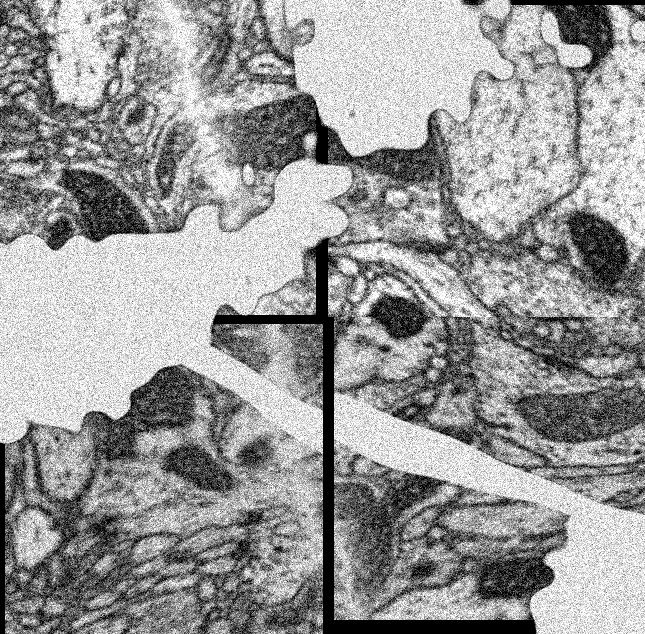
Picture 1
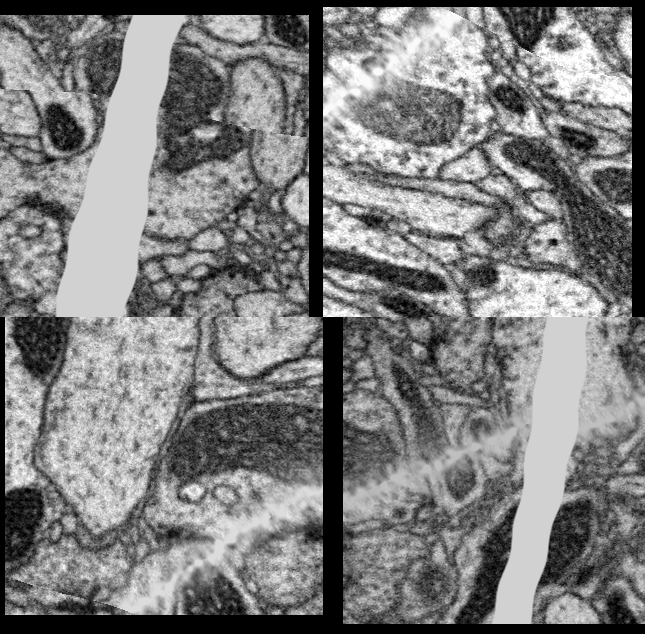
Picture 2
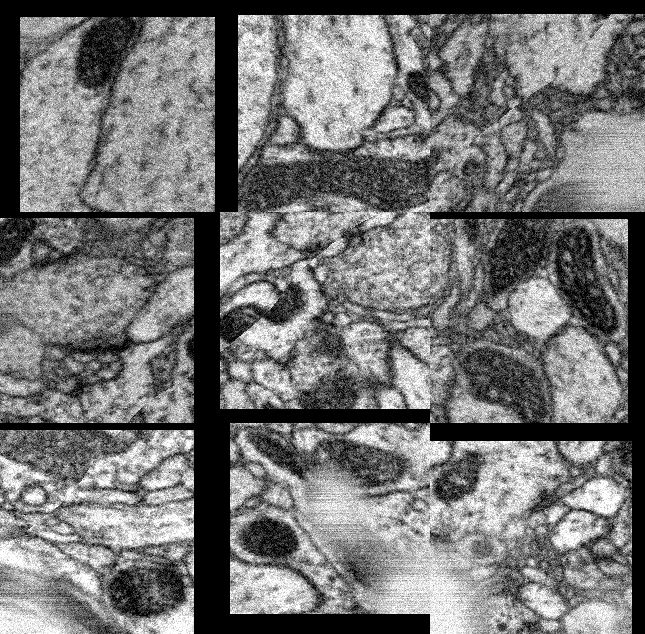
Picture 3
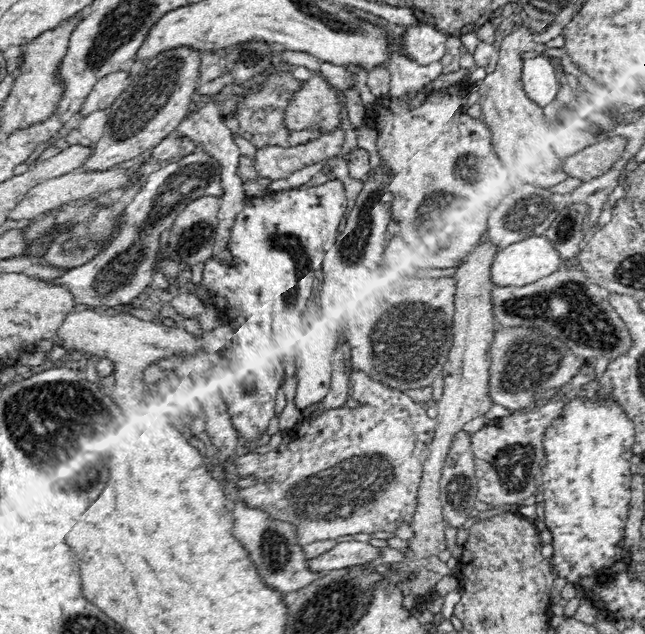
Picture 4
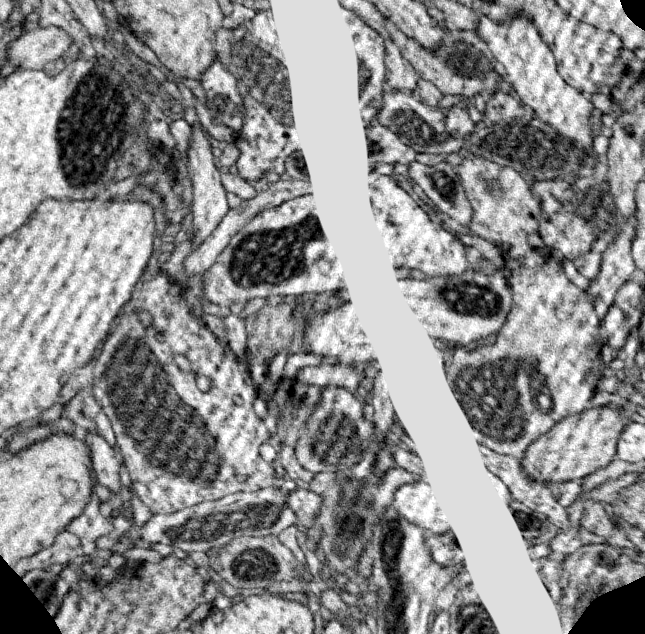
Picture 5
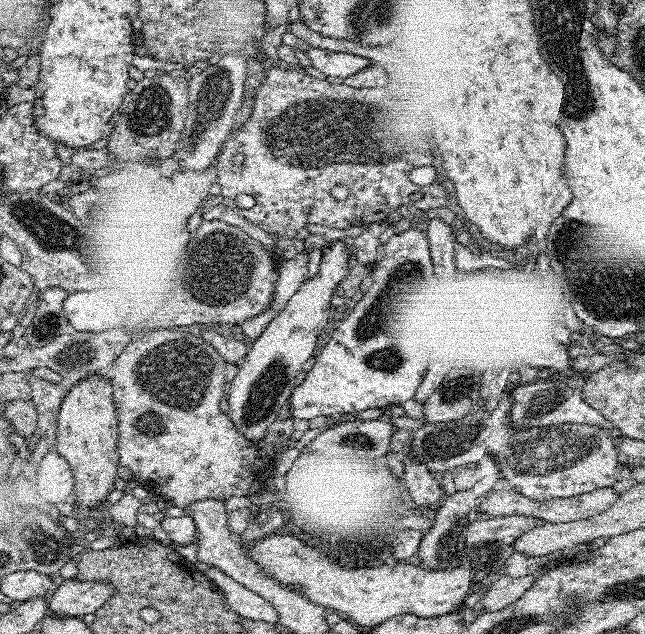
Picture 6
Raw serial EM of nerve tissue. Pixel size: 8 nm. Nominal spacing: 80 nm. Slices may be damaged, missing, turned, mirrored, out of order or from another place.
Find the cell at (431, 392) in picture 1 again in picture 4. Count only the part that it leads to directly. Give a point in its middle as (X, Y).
(274, 163)

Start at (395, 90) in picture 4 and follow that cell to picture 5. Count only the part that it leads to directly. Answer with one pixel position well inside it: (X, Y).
(627, 162)

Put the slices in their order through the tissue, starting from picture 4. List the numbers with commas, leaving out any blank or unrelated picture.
4, 6, 5, 2, 1, 3

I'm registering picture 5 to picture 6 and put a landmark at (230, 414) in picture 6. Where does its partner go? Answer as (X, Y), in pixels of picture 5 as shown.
(490, 324)

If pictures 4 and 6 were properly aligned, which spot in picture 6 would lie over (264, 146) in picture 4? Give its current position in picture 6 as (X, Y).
(374, 455)

